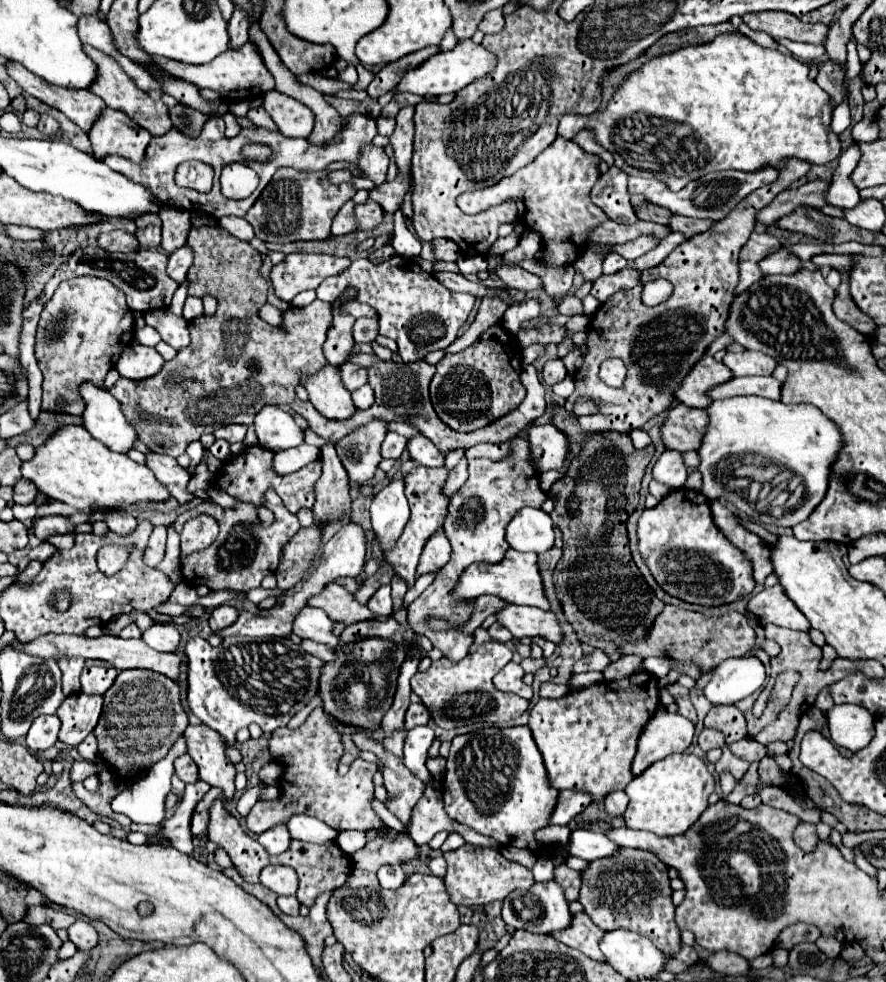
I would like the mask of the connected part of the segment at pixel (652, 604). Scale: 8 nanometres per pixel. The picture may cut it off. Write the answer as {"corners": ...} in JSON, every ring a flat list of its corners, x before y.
{"corners":[[600,433,586,441,584,451,570,463,566,477,560,477,550,487,550,499,554,501,552,521,564,535,564,553,558,561,552,581,562,605,566,621,574,627,578,641,588,643,592,647,604,649,604,653,616,661,620,657,618,645,624,641,634,641,644,637,644,629,652,625,652,617,660,613,664,603,656,597,656,593,648,587,644,577,640,575,636,563,632,561,626,521,634,513,640,499,640,481,646,465,652,461,654,445,644,449,634,449,632,441,624,433]]}

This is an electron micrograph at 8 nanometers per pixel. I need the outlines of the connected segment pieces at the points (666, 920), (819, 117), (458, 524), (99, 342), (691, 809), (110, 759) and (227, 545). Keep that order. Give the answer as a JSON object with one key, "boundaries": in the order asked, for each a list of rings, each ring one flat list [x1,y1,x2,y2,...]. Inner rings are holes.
{"boundaries":[[[618,849,614,855,588,863,582,871,580,905,584,913,602,929,628,929,648,937,664,955,674,957,680,951,680,929,674,923,672,887,668,867,650,851]],[[740,17,730,19,734,31,720,33,710,43,682,47,658,55,632,71,612,93,604,109,590,115,566,115,558,133,574,139,582,129,592,131,596,143,614,155,614,165,636,177,656,177,668,183,672,191,712,171,756,171,764,165,780,167,782,159,798,157,814,165,830,163,840,155,838,135,830,129,832,105,826,91,808,79,808,67,792,55,756,45,738,31]],[[522,437,510,439,510,455,506,455,500,461,472,459,468,465,468,473,470,473,468,481,452,495,448,505,448,515,444,521,444,533,452,543,452,557,436,575,434,583,416,601,408,605,408,623,412,625,412,631,426,635,432,641,432,645,438,647,444,653,444,657,450,661,460,661,466,657,472,643,472,635,462,635,456,629,432,631,426,623,428,617,440,615,448,619,452,625,464,623,470,617,472,605,470,601,454,599,450,595,454,579,462,573,464,567,468,567,474,561,484,561,484,563,500,561,508,549,508,543,504,539,504,525,510,523,510,519,516,515,518,509,542,507,542,503,548,499,548,495,540,487,536,463,532,461,530,443]],[[80,276,62,282,42,311,36,335,36,359,44,375,42,409,80,415,84,409,84,405,80,405,80,395,76,393,80,381,96,381,96,385,104,385,106,373,116,365,120,353,132,341,132,337,134,317,128,309,124,293,116,285,112,285,107,279,94,276]],[[674,753,644,769,644,773,634,777,624,791,630,799,624,813,626,827,672,837,688,831,690,825,704,813,708,807,708,795,714,791,714,779,700,757,692,753]],[[144,669,120,671,102,697,104,709,94,735,98,739,100,757,106,765,114,765,118,779,130,779,164,759,188,727,188,715,180,703,180,689,166,675]],[[268,489,264,493,264,505,254,505,250,501,240,501,234,499,236,505,230,509,220,507,218,503,208,503,202,501,198,507,184,511,176,517,174,521,174,529,180,533,182,525,192,519,194,515,206,513,212,515,220,521,220,535,218,539,212,543,212,547,194,553,190,557,186,557,182,561,184,565,184,577,190,585,208,585,212,591,216,589,236,589,236,591,250,591,254,587,260,587,260,581,270,575,276,573,278,563,280,563,280,555,284,545,298,533,300,529,300,521,294,513,290,513,284,503,280,501,280,497,276,495,274,489],[266,507,274,513,274,523,264,527,262,521,258,519,258,509]]]}

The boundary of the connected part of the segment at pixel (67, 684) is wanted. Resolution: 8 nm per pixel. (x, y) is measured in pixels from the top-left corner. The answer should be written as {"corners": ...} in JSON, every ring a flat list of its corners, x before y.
{"corners":[[62,659,58,661,62,669,62,691,66,695,72,695,80,691,80,673,84,667,84,659]]}

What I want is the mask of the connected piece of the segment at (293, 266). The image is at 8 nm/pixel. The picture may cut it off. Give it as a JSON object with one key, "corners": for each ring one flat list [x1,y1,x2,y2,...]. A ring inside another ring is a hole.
{"corners":[[286,255,282,263,270,271,270,283,282,301,294,299,296,293,316,289,326,277,338,275,350,267,348,257,334,255]]}

